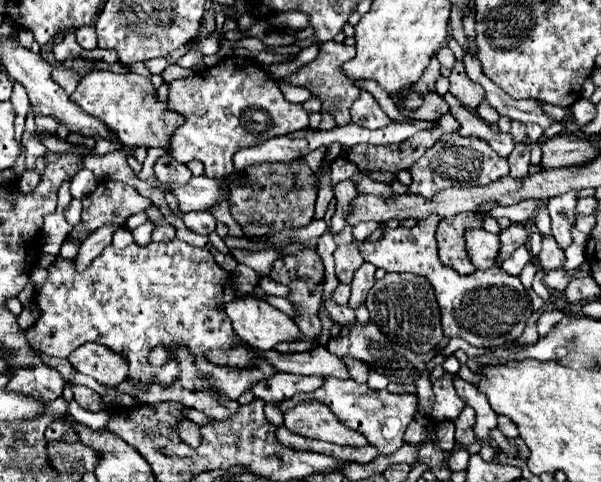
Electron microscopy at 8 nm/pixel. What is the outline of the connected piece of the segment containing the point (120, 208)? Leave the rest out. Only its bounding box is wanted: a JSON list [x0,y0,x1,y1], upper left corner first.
[68,180,152,242]

